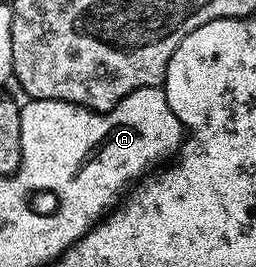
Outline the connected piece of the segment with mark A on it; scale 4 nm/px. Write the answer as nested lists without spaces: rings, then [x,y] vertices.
[[[160,87],[134,91],[108,113],[93,113],[81,105],[54,99],[29,100],[27,104],[20,115],[22,133],[40,133],[40,137],[22,137],[24,158],[17,172],[28,185],[24,189],[30,202],[28,209],[35,209],[40,221],[48,217],[48,229],[60,229],[60,237],[68,237],[68,233],[85,237],[93,225],[121,204],[124,189],[131,190],[149,171],[175,158],[186,140],[186,130]]]

